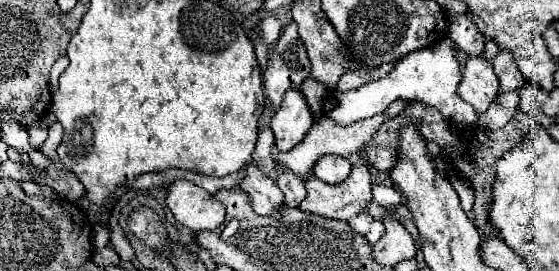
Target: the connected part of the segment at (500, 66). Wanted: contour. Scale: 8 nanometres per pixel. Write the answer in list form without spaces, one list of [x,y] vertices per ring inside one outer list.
[[[505,48],[499,50],[499,54],[493,58],[493,66],[495,66],[495,74],[501,82],[501,88],[499,92],[505,92],[505,90],[515,90],[515,88],[521,88],[523,84],[523,76],[513,60],[513,54]]]

